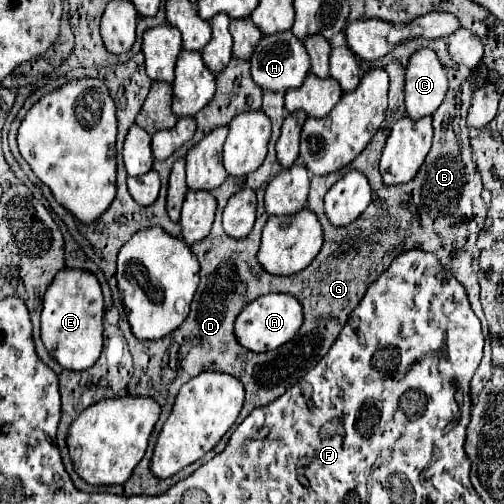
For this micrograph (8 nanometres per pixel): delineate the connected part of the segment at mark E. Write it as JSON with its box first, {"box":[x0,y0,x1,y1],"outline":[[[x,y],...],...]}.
{"box":[42,268,104,370],"outline":[[[64,268],[52,280],[50,288],[44,294],[42,308],[42,342],[48,354],[68,370],[86,370],[90,368],[102,352],[102,318],[104,318],[104,300],[100,282],[92,272],[78,268]]]}

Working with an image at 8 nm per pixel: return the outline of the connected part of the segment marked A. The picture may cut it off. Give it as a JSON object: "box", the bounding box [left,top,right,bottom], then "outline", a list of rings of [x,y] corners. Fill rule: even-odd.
{"box":[234,294,302,352],"outline":[[[266,294],[246,304],[246,308],[242,308],[242,312],[236,316],[236,322],[234,322],[234,334],[238,344],[242,344],[244,348],[252,352],[268,352],[292,340],[294,334],[300,330],[300,326],[302,326],[302,306],[294,296]]]}

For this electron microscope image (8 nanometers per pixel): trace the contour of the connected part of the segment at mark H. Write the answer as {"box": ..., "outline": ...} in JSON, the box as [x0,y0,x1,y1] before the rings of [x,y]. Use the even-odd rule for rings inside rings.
{"box":[250,30,310,92],"outline":[[[290,30],[272,34],[272,36],[264,36],[260,40],[260,44],[256,46],[250,64],[252,64],[254,82],[262,90],[272,90],[272,92],[286,92],[290,88],[298,88],[310,72],[308,52],[306,52],[302,40],[298,40]]]}

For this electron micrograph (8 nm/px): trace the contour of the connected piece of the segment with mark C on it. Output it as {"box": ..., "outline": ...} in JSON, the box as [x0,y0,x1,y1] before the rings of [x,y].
{"box":[404,48,448,120],"outline":[[[430,48],[416,50],[404,68],[404,104],[412,120],[432,114],[448,90],[446,68]]]}

